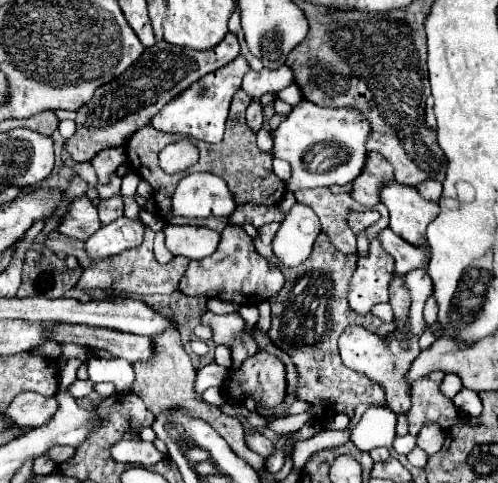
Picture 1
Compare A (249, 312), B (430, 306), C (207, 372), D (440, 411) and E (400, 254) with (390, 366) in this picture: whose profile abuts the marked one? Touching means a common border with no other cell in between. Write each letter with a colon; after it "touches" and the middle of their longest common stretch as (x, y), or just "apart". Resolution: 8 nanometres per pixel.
A: apart
B: touches (423, 309)
C: apart
D: touches (410, 400)
E: touches (414, 269)

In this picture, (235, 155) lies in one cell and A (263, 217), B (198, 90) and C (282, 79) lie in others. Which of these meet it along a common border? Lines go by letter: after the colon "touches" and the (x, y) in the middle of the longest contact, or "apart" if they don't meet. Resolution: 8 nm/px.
A: touches (256, 204)
B: touches (225, 126)
C: touches (246, 94)

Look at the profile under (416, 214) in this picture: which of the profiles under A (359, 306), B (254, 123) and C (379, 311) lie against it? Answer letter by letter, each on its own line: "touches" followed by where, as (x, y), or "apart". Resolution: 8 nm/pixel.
A: touches (387, 212)
B: apart
C: apart

